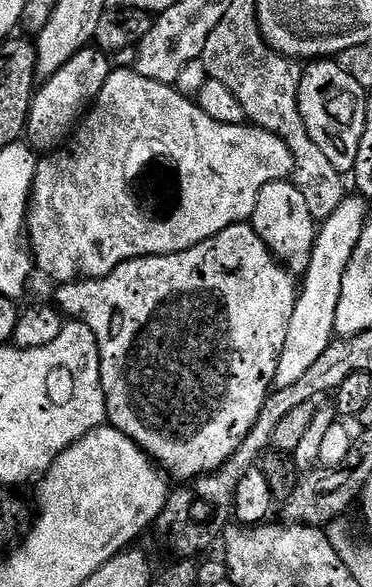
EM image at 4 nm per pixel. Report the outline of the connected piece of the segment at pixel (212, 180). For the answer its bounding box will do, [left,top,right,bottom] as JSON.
[25,67,296,282]

